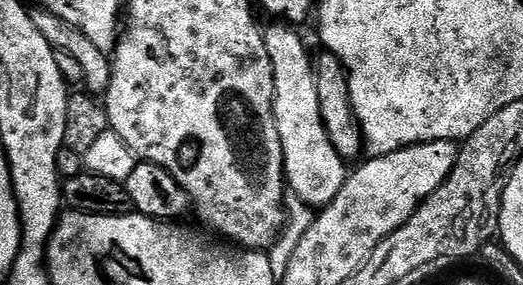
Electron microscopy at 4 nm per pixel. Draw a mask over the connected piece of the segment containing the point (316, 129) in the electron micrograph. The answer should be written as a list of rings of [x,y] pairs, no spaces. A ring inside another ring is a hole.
[[[274,22],[263,31],[262,37],[272,58],[274,75],[274,121],[280,134],[286,182],[291,193],[313,210],[321,210],[340,193],[346,182],[348,164],[336,154],[336,146],[324,130],[324,118],[320,118],[320,101],[316,94],[316,78],[312,52],[306,49],[302,36],[289,28],[289,23]]]

